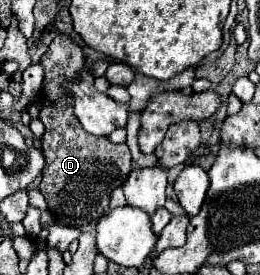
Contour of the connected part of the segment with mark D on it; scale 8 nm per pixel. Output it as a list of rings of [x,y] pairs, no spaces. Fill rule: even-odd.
[[[58,34],[40,64],[44,68],[44,86],[38,94],[38,102],[42,104],[38,118],[46,128],[42,136],[42,154],[46,164],[42,170],[40,192],[58,224],[82,228],[84,224],[98,222],[108,210],[112,190],[122,186],[130,174],[132,154],[128,144],[112,144],[108,138],[90,136],[82,130],[82,124],[74,114],[74,96],[68,86],[84,72],[86,56],[72,38]]]

